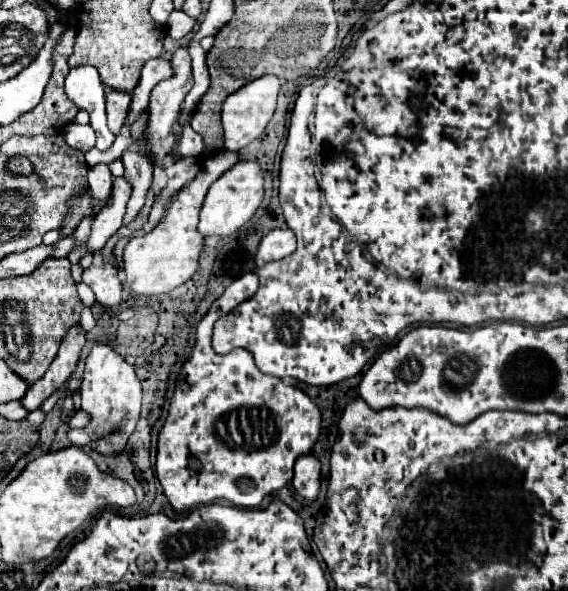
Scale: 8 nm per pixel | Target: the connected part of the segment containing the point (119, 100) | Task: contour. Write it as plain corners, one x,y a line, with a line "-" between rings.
105,90
107,94
107,124
115,136
123,132
123,124
127,120
129,104
131,104
131,94
127,92
117,92
117,90

